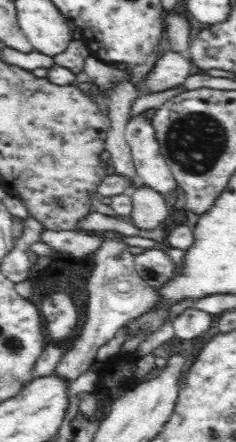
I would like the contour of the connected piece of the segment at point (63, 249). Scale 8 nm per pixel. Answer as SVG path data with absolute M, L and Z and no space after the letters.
M44 229L39 232L39 241L49 246L53 252L83 257L99 247L101 238L86 235L80 229L60 232Z

